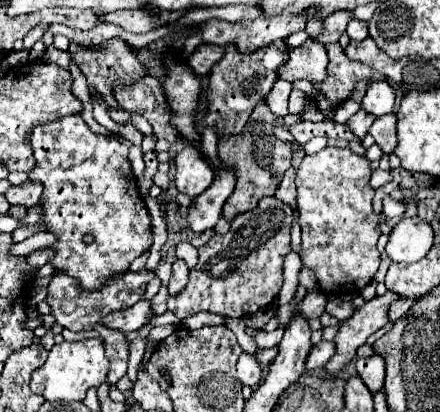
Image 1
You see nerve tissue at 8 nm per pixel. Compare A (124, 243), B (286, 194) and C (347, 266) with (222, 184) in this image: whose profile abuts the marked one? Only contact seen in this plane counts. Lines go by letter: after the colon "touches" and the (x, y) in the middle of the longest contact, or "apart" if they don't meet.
A: apart
B: apart
C: apart

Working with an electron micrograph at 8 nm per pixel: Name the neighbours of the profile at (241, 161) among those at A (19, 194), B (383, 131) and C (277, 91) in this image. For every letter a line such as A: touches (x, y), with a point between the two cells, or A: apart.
A: apart
B: apart
C: touches (274, 117)

